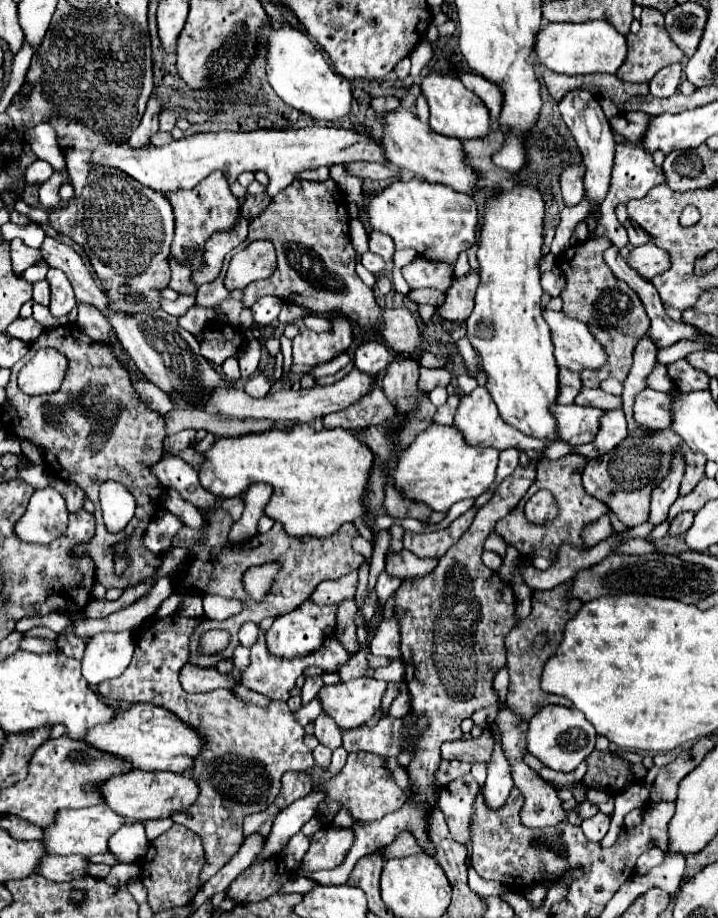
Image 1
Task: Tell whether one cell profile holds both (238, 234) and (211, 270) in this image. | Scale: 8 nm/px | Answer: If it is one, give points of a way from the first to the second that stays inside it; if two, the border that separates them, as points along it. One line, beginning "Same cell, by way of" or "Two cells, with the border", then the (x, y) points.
Same cell, by way of (214, 264)

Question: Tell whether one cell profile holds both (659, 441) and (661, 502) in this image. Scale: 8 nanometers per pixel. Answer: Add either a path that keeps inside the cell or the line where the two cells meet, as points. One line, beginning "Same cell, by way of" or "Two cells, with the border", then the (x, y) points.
Two cells, with the border (649, 521), (651, 491), (668, 473), (672, 454), (675, 451), (683, 451), (686, 463), (683, 480), (680, 484), (679, 496)

